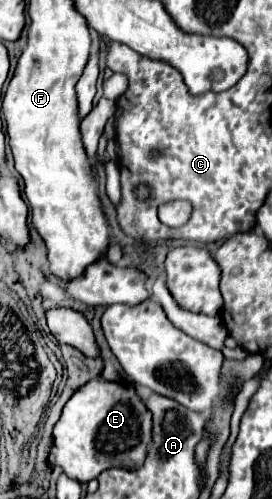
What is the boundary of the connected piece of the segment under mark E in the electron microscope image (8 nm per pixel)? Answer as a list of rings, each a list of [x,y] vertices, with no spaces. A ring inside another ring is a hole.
[[[96,377],[82,385],[64,405],[62,417],[54,425],[50,455],[54,463],[78,483],[96,479],[102,471],[122,465],[136,469],[142,465],[146,447],[152,441],[152,413],[132,387]]]

